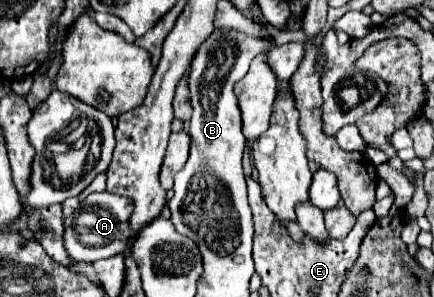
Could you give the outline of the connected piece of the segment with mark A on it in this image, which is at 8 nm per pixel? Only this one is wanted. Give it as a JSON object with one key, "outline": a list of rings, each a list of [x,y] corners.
{"outline":[[[91,193],[83,199],[75,211],[75,215],[65,219],[65,233],[63,233],[63,247],[71,253],[75,261],[97,261],[119,255],[127,247],[127,233],[129,233],[129,215],[133,211],[133,203],[127,197],[113,195],[113,193]]]}

